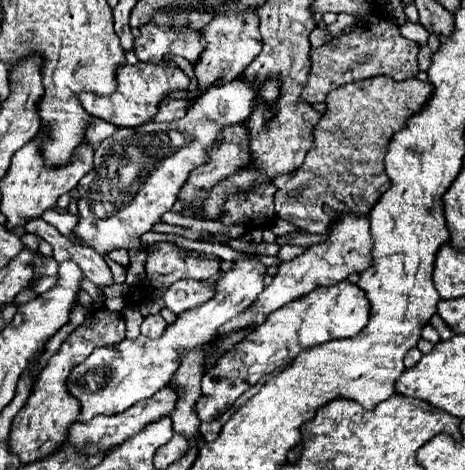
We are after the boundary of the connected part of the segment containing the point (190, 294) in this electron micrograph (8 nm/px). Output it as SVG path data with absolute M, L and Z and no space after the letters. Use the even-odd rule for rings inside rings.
M214 274L212 278L208 280L178 280L176 284L172 284L172 288L168 288L168 292L164 292L164 302L166 306L174 312L174 314L180 314L184 310L190 310L202 302L206 302L208 298L212 298L212 286L210 284L216 284L216 280L220 278L222 274Z

